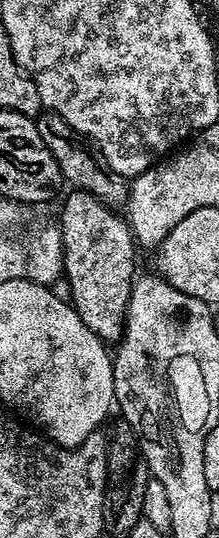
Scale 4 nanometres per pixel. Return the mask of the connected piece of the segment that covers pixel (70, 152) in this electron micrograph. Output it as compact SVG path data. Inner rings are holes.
M48 110L42 111L36 117L36 122L39 138L43 138L43 146L51 150L55 162L59 162L61 179L66 185L73 184L69 186L95 194L104 204L110 206L121 206L128 201L130 181L115 170L111 170L111 166L107 166L107 158L103 158L100 148L86 140L71 126L67 126L67 122L59 118L59 114Z

